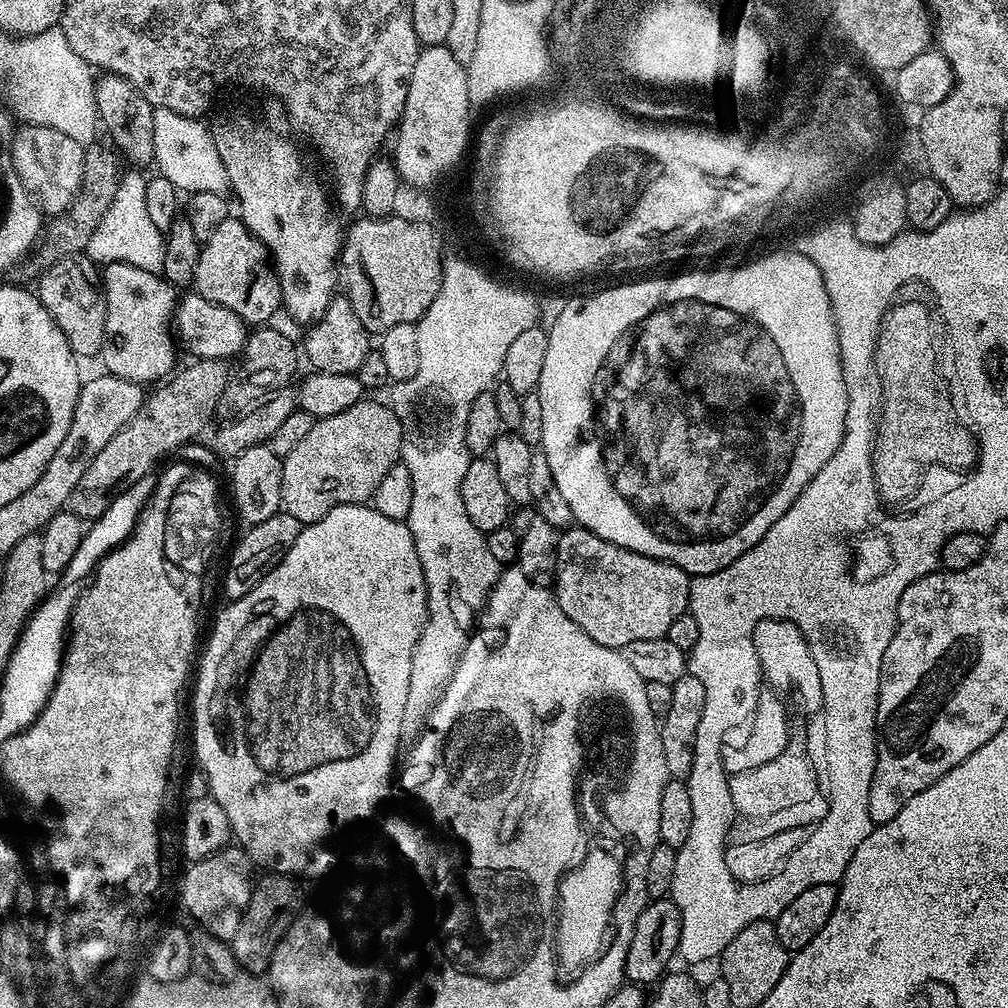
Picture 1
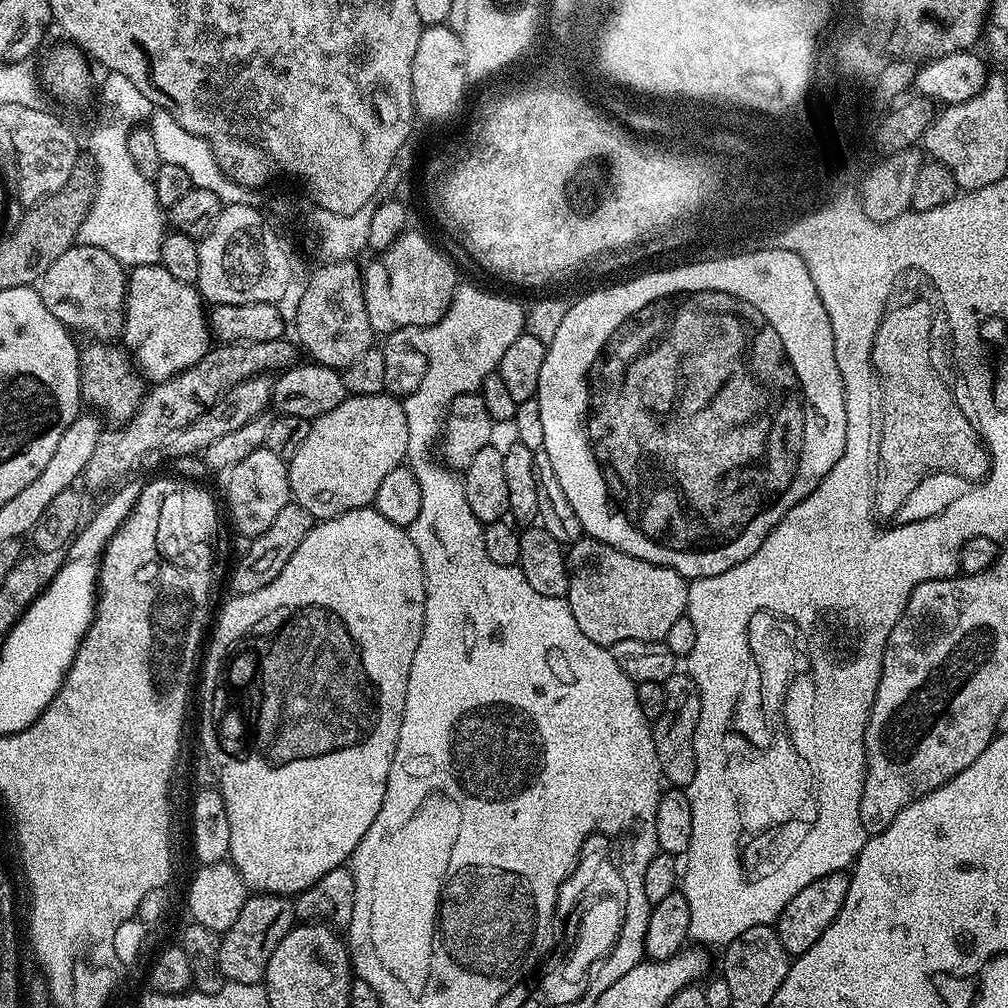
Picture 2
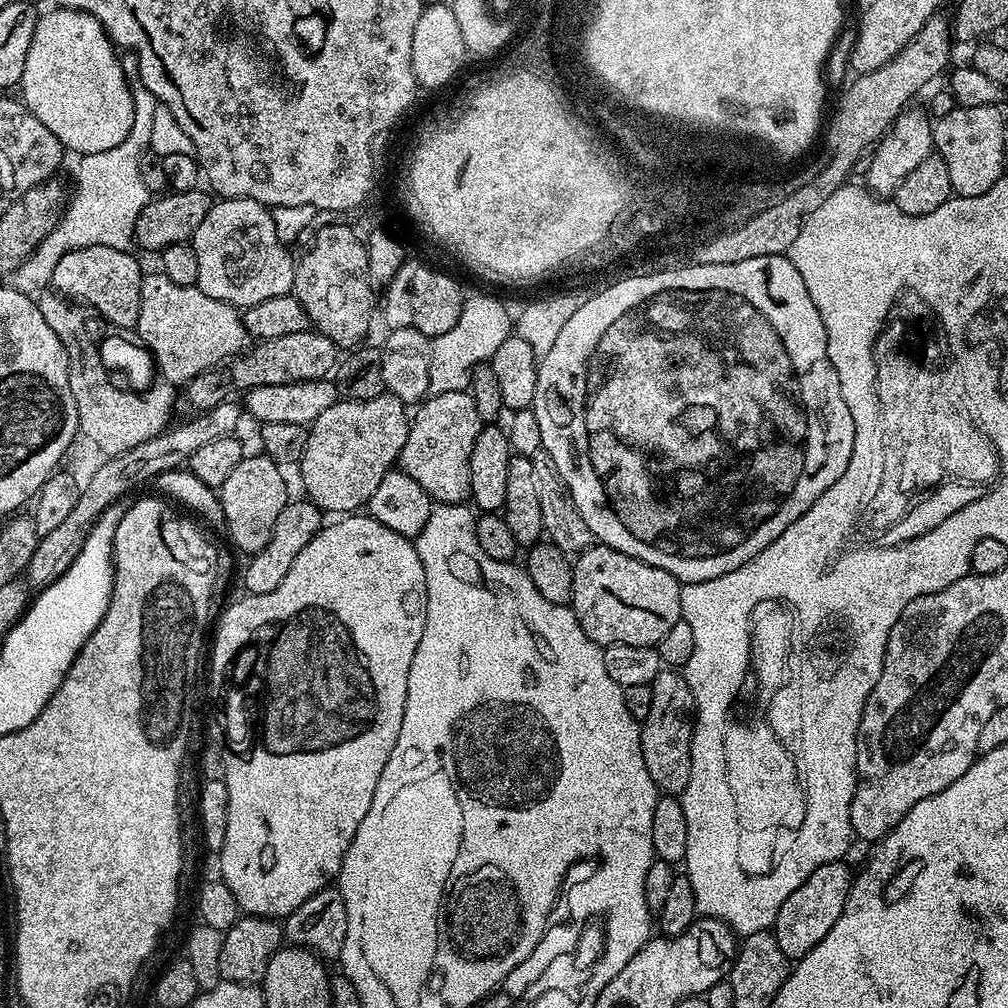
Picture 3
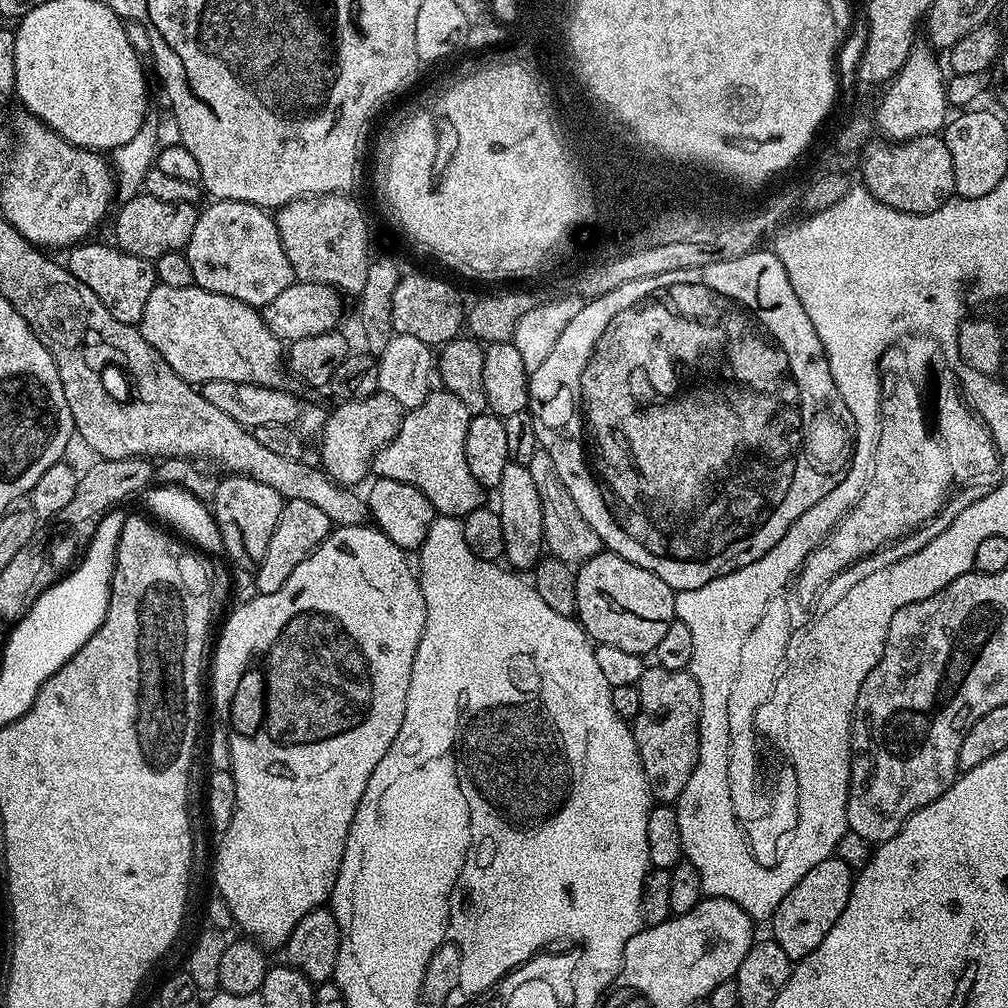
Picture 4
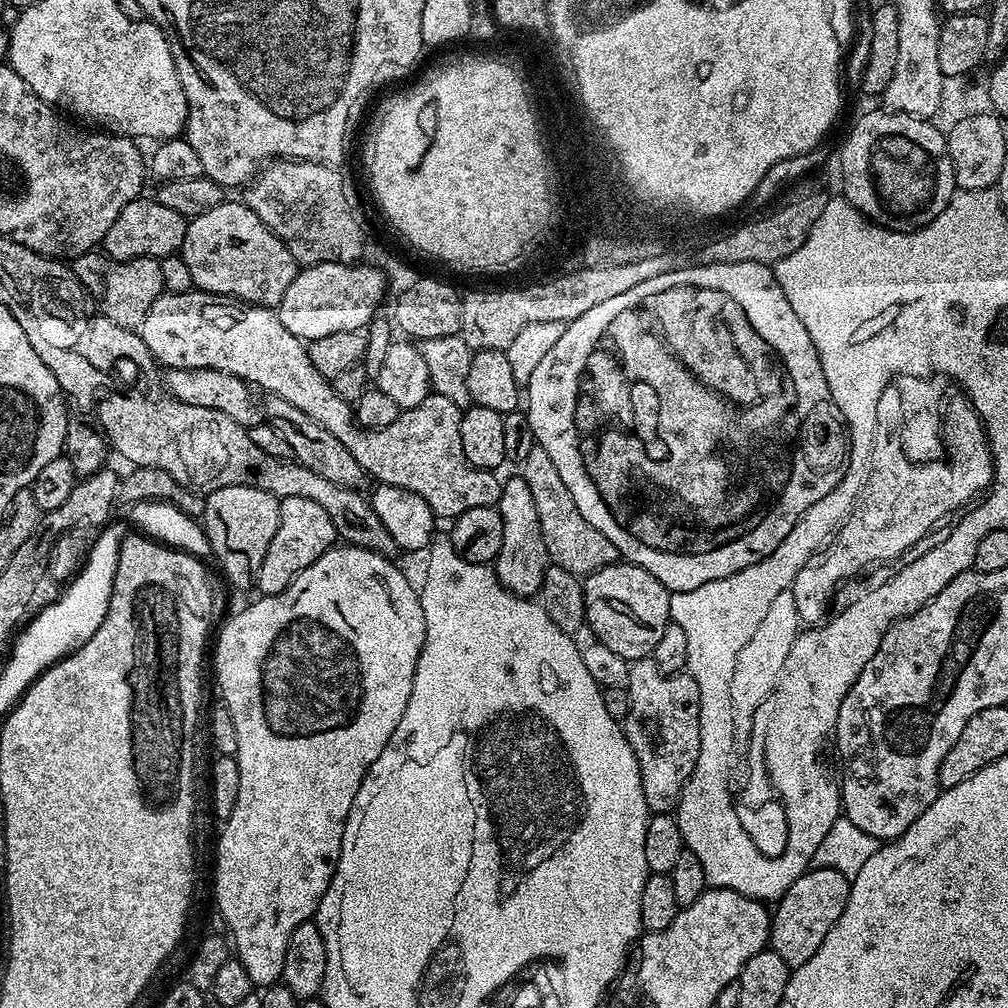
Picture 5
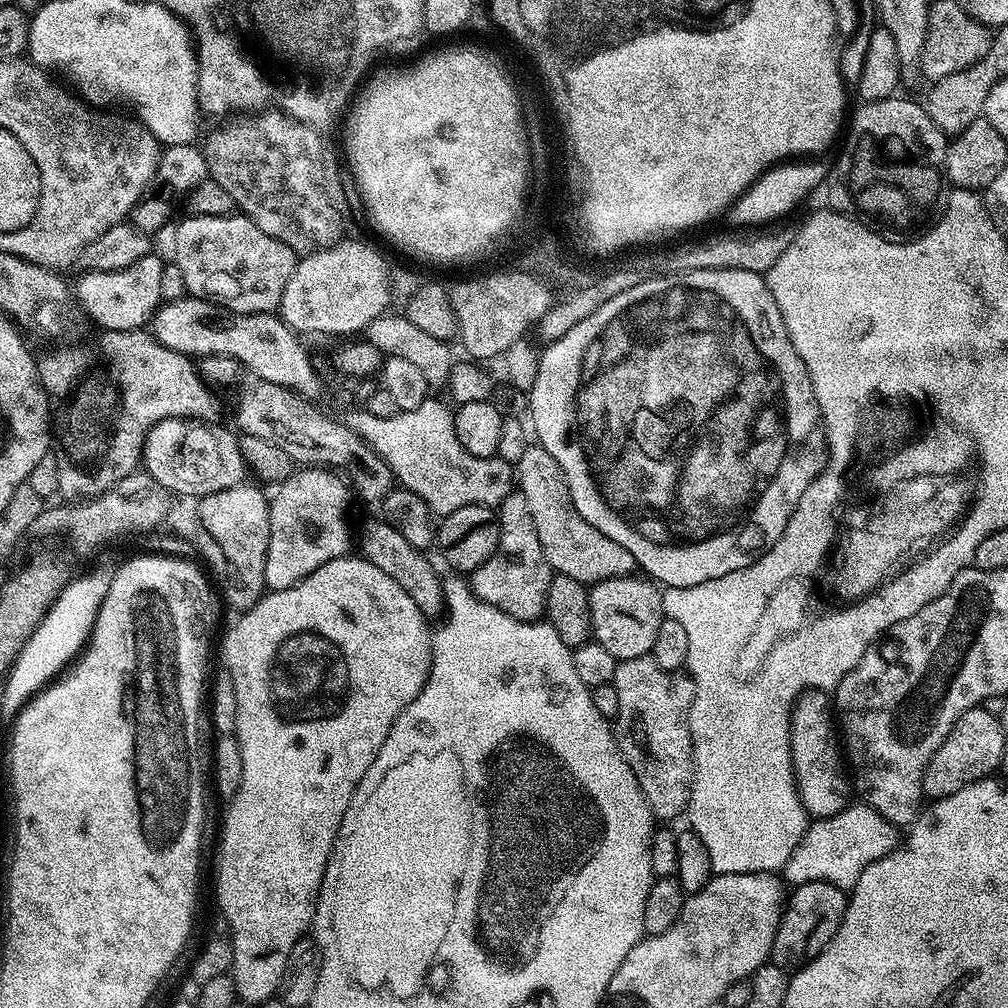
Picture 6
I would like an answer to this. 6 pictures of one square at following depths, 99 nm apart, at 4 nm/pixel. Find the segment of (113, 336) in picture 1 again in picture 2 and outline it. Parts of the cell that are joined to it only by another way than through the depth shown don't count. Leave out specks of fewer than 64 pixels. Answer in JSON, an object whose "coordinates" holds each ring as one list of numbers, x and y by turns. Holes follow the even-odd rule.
{"coordinates":[[160,263,147,264,146,266,131,269,128,272,128,293,124,303,124,335,122,343,129,348,127,351,145,381,159,382,177,376,182,370,194,366,194,362,201,360,213,347,214,337,205,301,193,285,178,282,178,278,173,278,170,270,163,268]]}

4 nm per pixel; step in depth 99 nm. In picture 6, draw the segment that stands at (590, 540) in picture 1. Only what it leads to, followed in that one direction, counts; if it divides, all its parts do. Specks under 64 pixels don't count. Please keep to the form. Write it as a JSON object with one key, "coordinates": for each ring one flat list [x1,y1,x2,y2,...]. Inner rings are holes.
{"coordinates":[[636,574,610,578,591,585,588,597,595,643,606,646,618,662,651,653,658,626,662,626,666,618,661,589,651,579]]}

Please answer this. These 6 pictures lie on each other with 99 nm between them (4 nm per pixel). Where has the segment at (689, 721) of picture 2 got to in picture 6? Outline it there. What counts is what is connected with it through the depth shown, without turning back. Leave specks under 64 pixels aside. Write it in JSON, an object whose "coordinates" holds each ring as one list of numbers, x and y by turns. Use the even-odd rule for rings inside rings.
{"coordinates":[[652,655,630,658,617,663,616,673,612,679,618,694,618,714,614,721,616,741,624,760,634,770,634,778,638,778,638,786,650,806,653,817,660,822,672,822,675,816,685,815,690,794,692,793,692,735,688,719,690,706,694,702,696,683,683,671,667,672,654,662]]}

